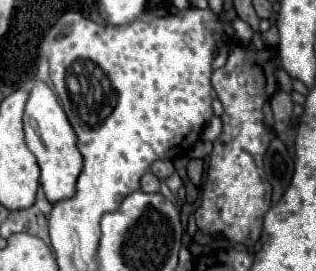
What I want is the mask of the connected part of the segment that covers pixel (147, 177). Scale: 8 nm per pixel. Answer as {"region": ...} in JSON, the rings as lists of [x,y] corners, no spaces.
{"region":[[[146,172],[146,174],[142,176],[140,184],[142,184],[142,190],[144,190],[144,192],[158,192],[158,190],[160,190],[160,182],[158,182],[158,178],[156,178],[152,172]]]}

